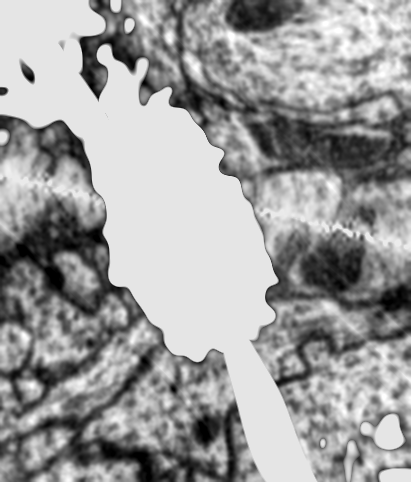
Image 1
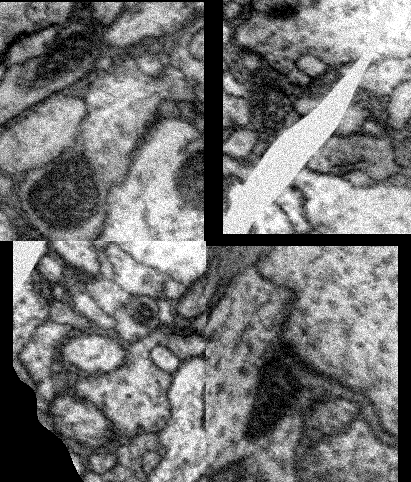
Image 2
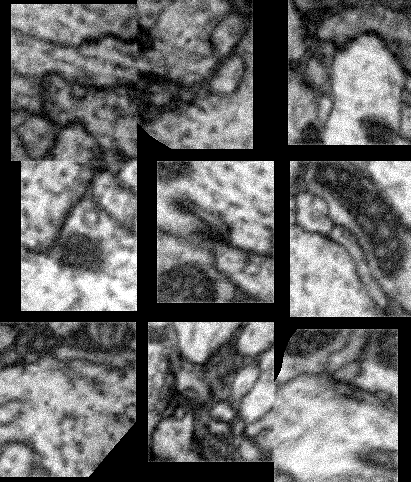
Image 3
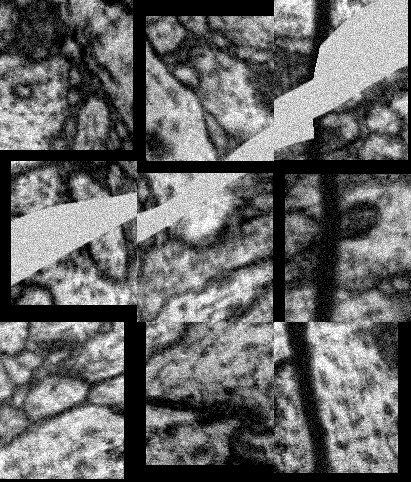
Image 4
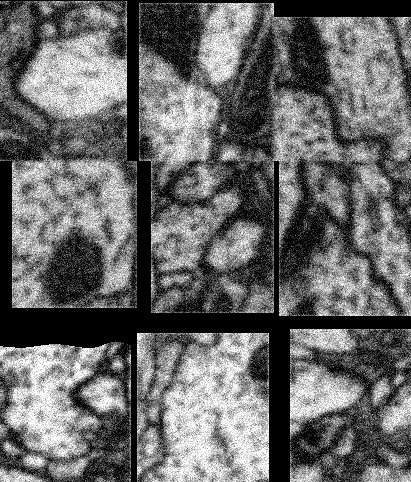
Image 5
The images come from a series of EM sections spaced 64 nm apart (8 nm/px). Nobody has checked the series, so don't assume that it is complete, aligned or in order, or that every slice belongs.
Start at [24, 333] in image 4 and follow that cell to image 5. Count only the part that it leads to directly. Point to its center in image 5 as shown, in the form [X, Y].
[201, 181]

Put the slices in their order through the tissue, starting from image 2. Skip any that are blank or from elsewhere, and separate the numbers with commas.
2, 5, 3, 1, 4

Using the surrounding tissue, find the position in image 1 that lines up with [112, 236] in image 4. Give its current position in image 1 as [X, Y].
[91, 280]

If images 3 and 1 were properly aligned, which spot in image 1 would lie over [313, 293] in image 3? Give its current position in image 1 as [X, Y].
[318, 55]

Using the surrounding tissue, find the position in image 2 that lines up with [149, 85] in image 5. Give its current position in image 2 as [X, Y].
[121, 152]

